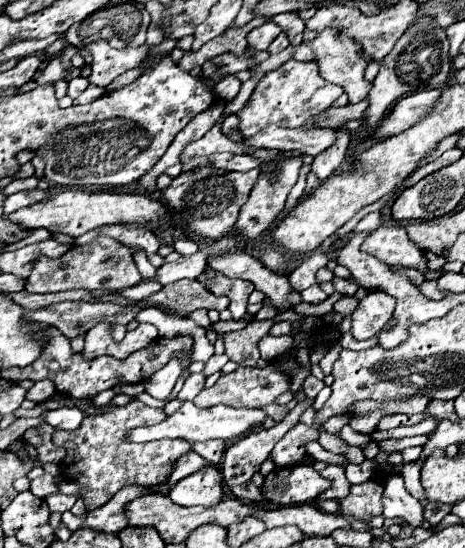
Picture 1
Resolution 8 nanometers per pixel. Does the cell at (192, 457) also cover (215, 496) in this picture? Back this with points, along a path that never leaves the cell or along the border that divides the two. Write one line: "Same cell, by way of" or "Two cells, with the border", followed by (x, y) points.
Two cells, with the border (170, 487), (175, 486), (175, 484), (178, 484), (181, 480), (184, 480), (187, 476), (192, 476), (193, 474), (200, 472), (203, 468), (212, 467)

